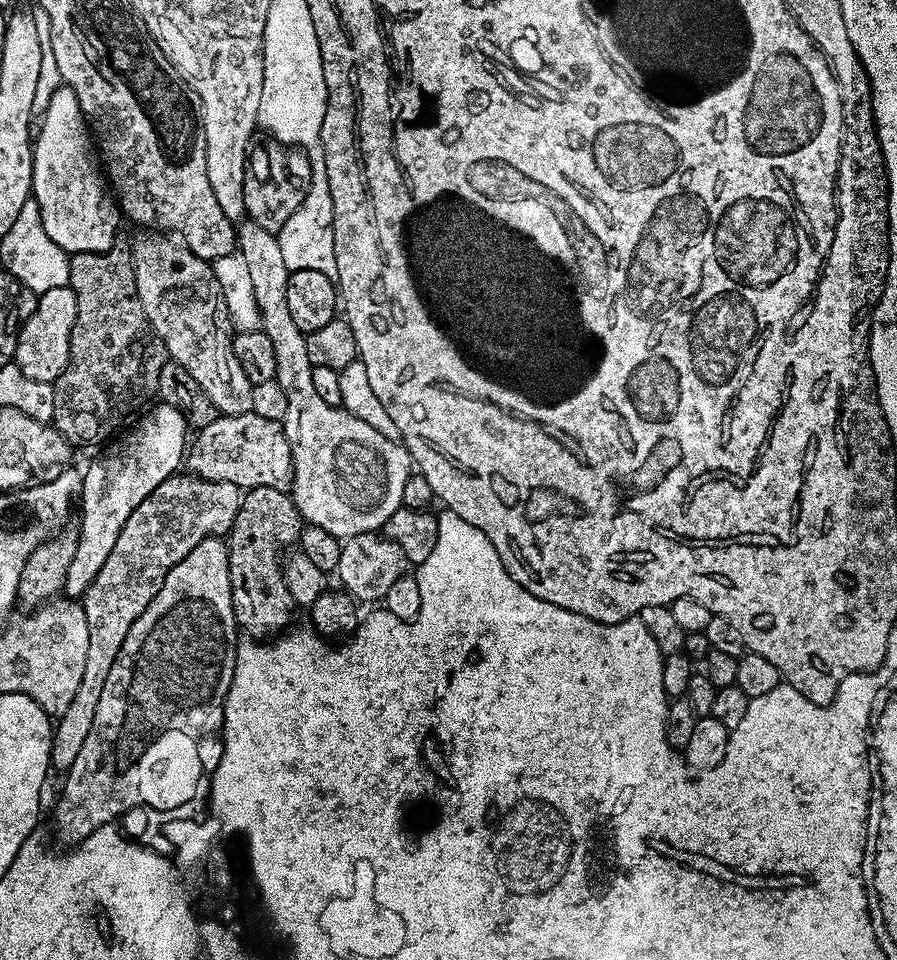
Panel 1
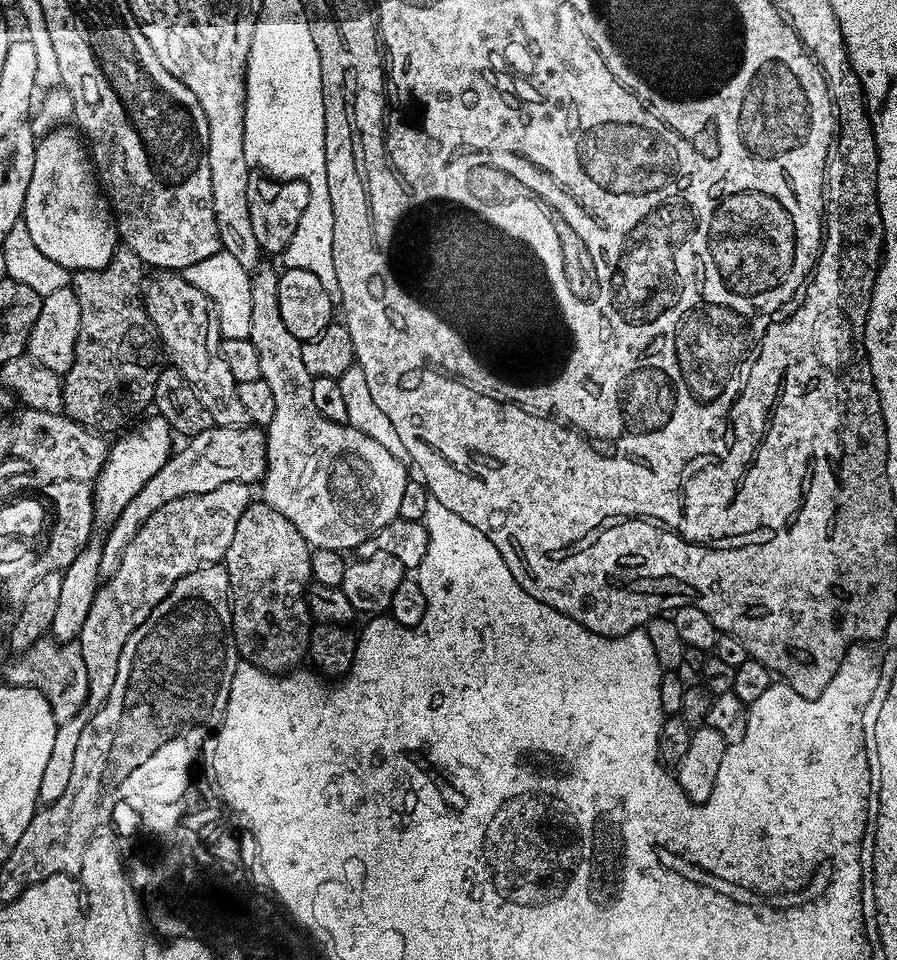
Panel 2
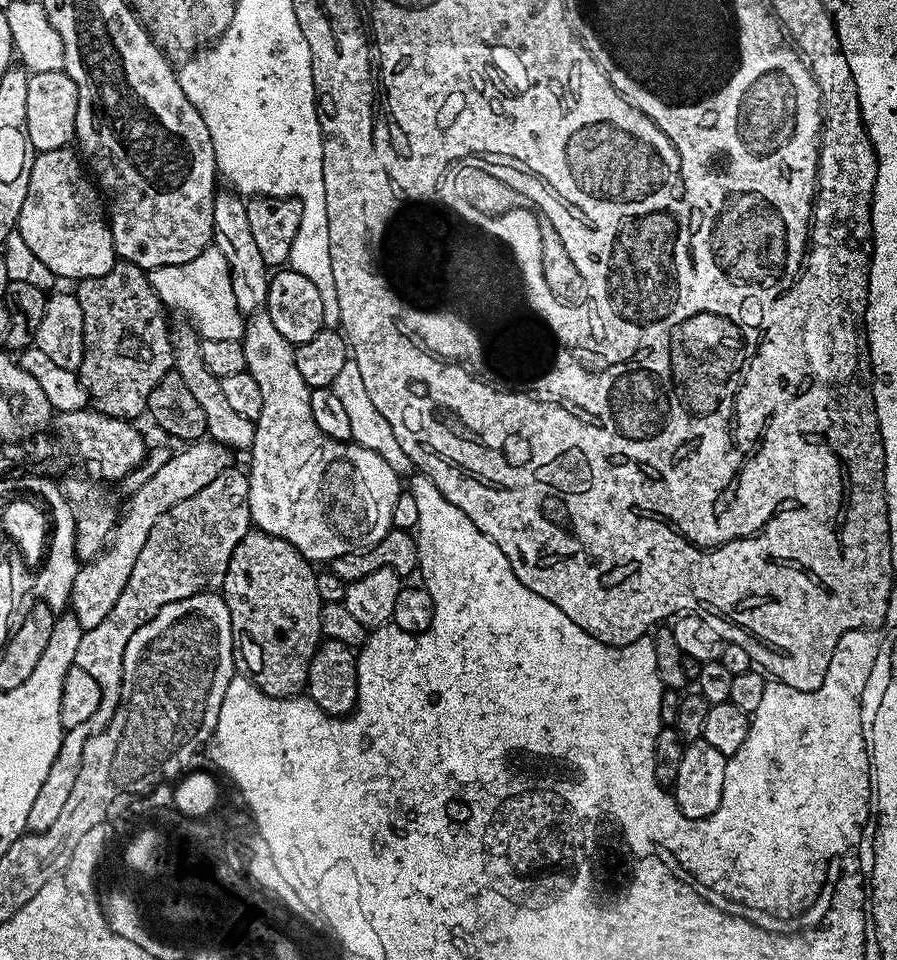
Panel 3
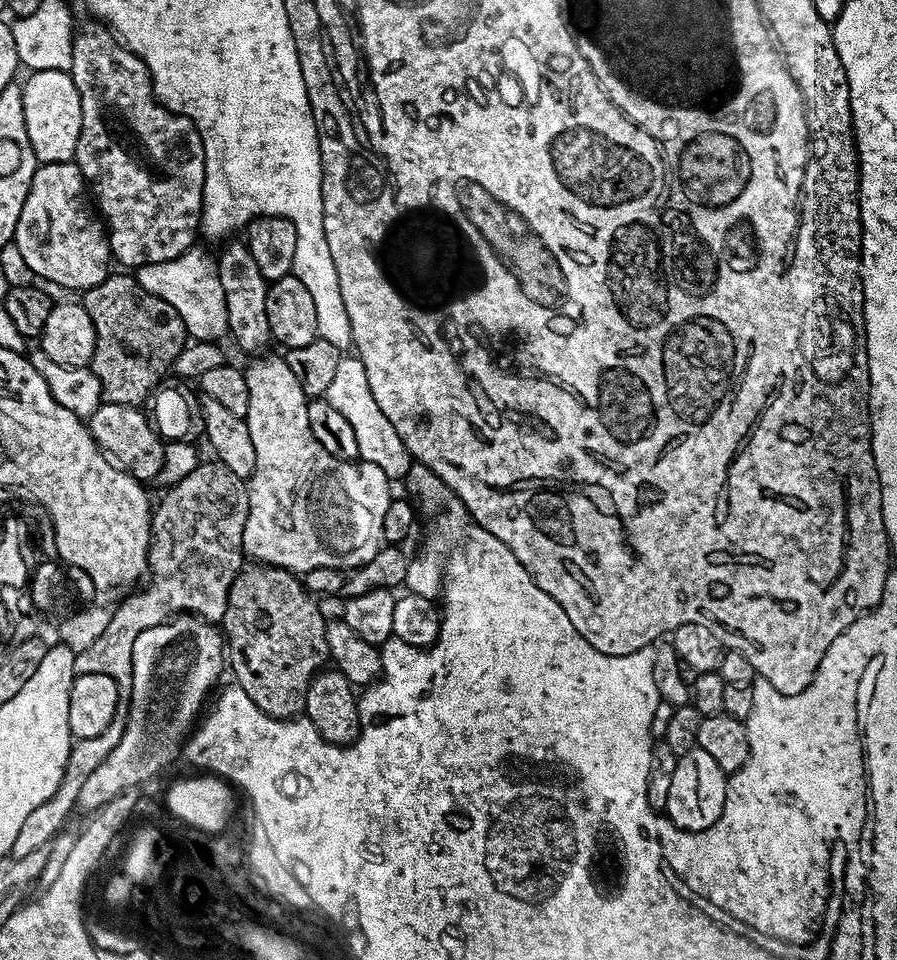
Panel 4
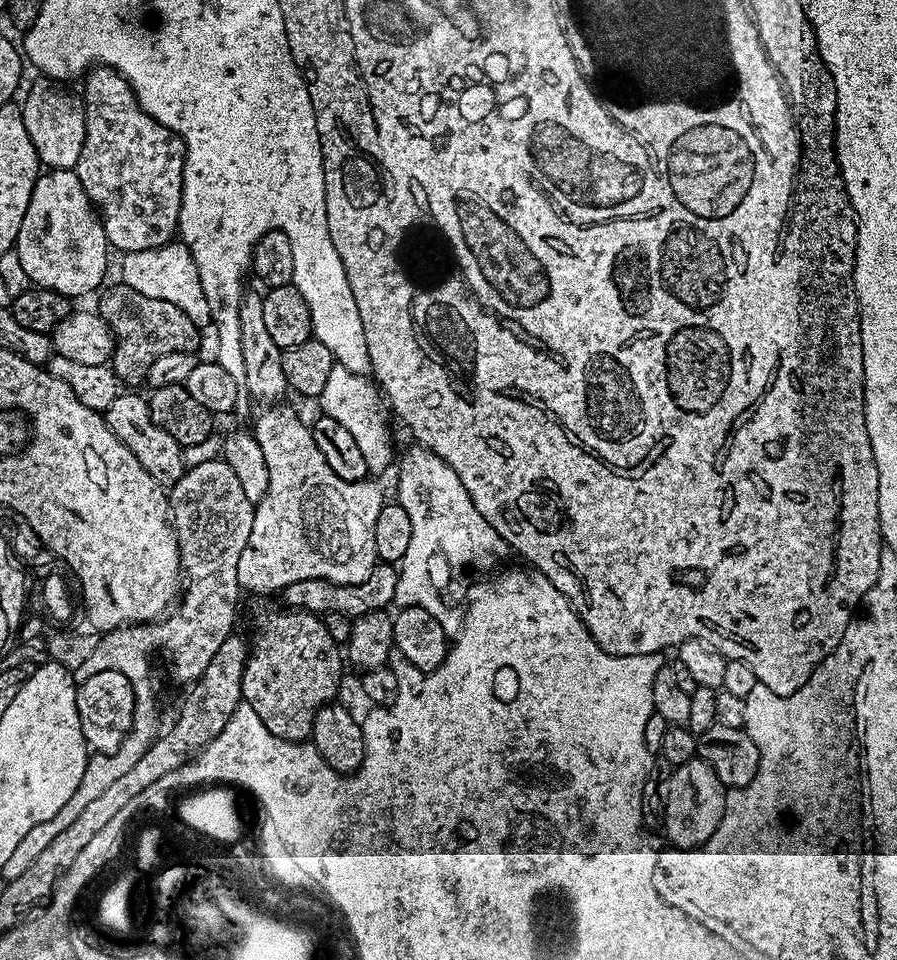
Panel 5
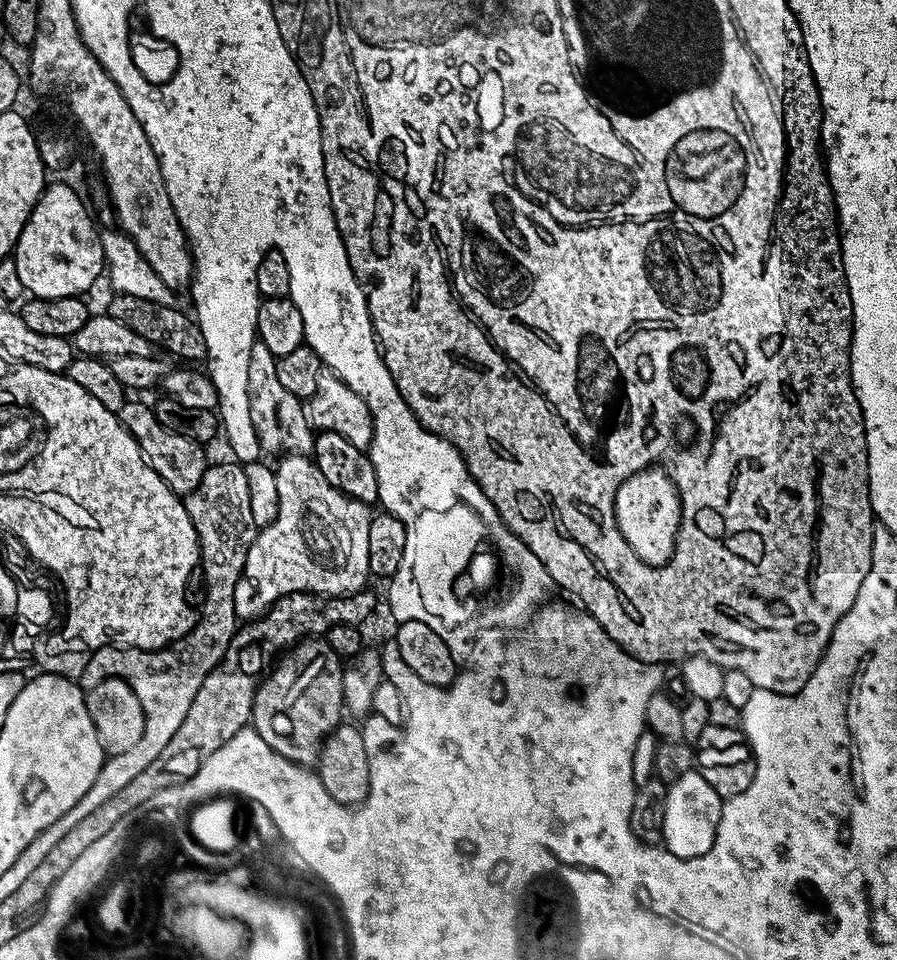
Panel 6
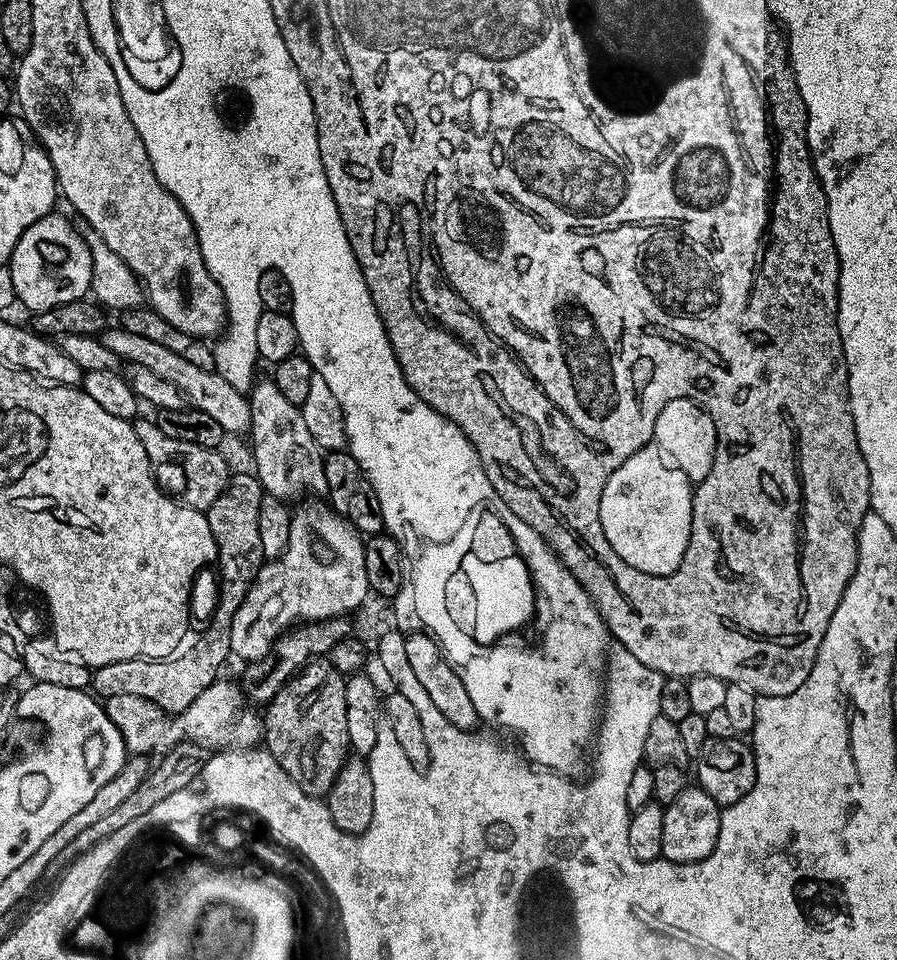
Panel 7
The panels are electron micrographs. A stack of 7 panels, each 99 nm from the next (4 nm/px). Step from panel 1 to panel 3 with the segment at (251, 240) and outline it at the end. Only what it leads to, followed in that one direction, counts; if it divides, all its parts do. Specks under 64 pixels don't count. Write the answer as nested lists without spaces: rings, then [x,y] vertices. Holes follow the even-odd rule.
[[[261,310],[254,312],[247,317],[242,343],[244,353],[246,354],[246,370],[254,378],[254,382],[258,382],[258,386],[262,390],[262,414],[254,422],[256,433],[254,434],[254,442],[250,449],[252,468],[249,467],[247,469],[248,509],[252,515],[251,523],[259,531],[290,542],[290,546],[297,548],[310,562],[317,562],[316,560],[330,562],[334,558],[342,558],[342,554],[362,552],[365,548],[374,546],[386,533],[393,529],[392,515],[394,514],[394,502],[398,502],[402,491],[402,485],[400,485],[402,484],[401,477],[396,476],[394,470],[390,470],[390,466],[386,466],[386,462],[382,462],[382,458],[378,458],[378,454],[374,454],[374,450],[366,450],[363,446],[355,442],[335,440],[326,434],[322,434],[322,430],[318,430],[318,422],[314,422],[314,414],[310,410],[310,394],[312,393],[312,389],[306,386],[306,382],[302,382],[302,374],[298,374],[295,347],[286,338],[282,338],[281,332],[274,327],[274,321],[270,319],[268,311]]]

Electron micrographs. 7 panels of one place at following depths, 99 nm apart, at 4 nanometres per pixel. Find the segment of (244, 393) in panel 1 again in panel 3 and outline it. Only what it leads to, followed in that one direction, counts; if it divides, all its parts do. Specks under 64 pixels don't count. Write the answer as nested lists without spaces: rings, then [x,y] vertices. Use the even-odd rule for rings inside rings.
[[[183,322],[171,329],[172,333],[172,355],[174,357],[174,370],[182,374],[182,382],[186,382],[186,387],[190,389],[190,394],[194,394],[198,406],[202,406],[206,414],[207,435],[218,444],[225,444],[230,450],[236,448],[251,449],[256,433],[256,425],[251,420],[242,418],[242,414],[237,414],[226,402],[226,397],[222,395],[220,380],[202,362],[202,350],[200,349],[201,337],[198,335],[191,323]]]

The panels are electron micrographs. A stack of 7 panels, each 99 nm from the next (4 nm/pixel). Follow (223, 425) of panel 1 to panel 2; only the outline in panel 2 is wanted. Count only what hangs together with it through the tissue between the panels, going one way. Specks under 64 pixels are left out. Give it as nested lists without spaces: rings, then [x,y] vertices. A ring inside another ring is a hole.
[[[213,426],[202,434],[191,437],[184,449],[173,451],[168,457],[166,466],[158,470],[130,498],[130,502],[122,510],[122,514],[108,529],[108,536],[103,539],[102,562],[100,571],[110,574],[118,566],[126,546],[138,534],[138,530],[166,502],[174,502],[174,498],[193,496],[194,494],[206,494],[210,490],[218,490],[218,486],[226,486],[226,482],[238,482],[249,486],[263,481],[264,471],[268,468],[268,438],[265,429],[260,426],[237,426],[235,428],[222,428]]]

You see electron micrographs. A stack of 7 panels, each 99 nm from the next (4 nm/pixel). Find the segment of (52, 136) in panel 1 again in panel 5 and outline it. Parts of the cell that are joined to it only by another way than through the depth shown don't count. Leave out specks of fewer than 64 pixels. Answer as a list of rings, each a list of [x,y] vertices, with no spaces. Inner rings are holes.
[[[54,169],[37,175],[36,185],[30,194],[30,206],[26,206],[26,218],[22,218],[14,251],[16,258],[22,262],[25,277],[37,288],[49,288],[63,296],[75,298],[94,291],[96,287],[99,289],[105,283],[103,280],[108,272],[110,245],[104,233],[104,225],[98,219],[92,200],[75,170]]]

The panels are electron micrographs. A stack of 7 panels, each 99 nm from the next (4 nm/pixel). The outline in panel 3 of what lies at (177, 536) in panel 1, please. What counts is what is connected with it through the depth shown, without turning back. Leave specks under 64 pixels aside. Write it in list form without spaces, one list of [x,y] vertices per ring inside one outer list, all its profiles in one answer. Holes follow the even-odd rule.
[[[233,466],[218,474],[218,478],[202,486],[198,494],[178,502],[178,506],[166,510],[166,514],[154,522],[150,538],[146,538],[146,546],[142,546],[142,554],[138,554],[138,562],[134,562],[134,574],[130,574],[130,582],[126,582],[126,590],[122,590],[118,602],[114,602],[114,610],[110,610],[98,626],[87,629],[82,642],[78,642],[75,667],[86,670],[86,674],[91,674],[94,682],[98,682],[102,702],[94,718],[65,731],[58,758],[54,758],[54,766],[50,766],[46,782],[42,782],[34,798],[34,806],[30,806],[28,832],[45,832],[58,818],[62,806],[66,806],[66,798],[70,798],[70,790],[74,790],[74,778],[78,778],[86,742],[112,720],[120,704],[124,655],[130,638],[134,638],[135,632],[146,626],[146,622],[150,622],[162,606],[170,606],[170,602],[216,590],[223,585],[234,546],[238,546],[238,542],[242,542],[244,535],[250,531],[252,518],[248,509],[248,473],[244,470],[239,472],[238,468]]]

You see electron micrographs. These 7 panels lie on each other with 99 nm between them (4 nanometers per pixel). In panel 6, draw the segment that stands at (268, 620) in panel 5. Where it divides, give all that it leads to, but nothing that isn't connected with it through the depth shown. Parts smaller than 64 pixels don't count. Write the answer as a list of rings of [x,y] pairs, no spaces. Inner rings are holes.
[[[324,638],[299,642],[293,643],[272,673],[257,683],[250,724],[270,750],[295,764],[312,766],[319,761],[325,738],[342,723],[346,712],[342,694],[344,664]]]

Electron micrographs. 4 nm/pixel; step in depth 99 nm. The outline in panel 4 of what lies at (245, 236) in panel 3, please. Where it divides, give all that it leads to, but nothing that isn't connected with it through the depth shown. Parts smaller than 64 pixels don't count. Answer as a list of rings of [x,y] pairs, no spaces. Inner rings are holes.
[[[247,243],[232,244],[224,253],[219,253],[216,265],[222,290],[226,294],[226,318],[228,319],[228,336],[236,339],[236,344],[244,352],[260,354],[267,344],[273,343],[270,322],[266,319],[266,294],[269,281],[264,279],[254,254],[250,254]]]

